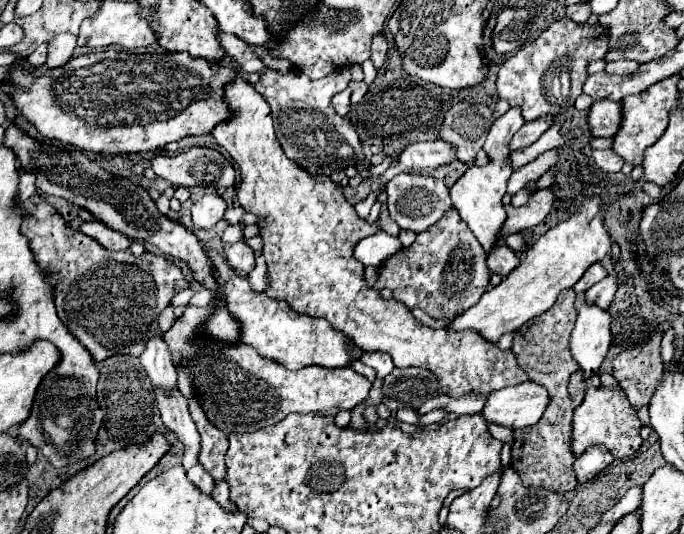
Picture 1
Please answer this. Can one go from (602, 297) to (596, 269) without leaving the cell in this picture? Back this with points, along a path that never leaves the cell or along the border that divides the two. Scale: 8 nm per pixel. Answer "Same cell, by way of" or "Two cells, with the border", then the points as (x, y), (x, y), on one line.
Two cells, with the border (585, 293), (590, 287), (604, 279), (604, 277), (609, 276)

